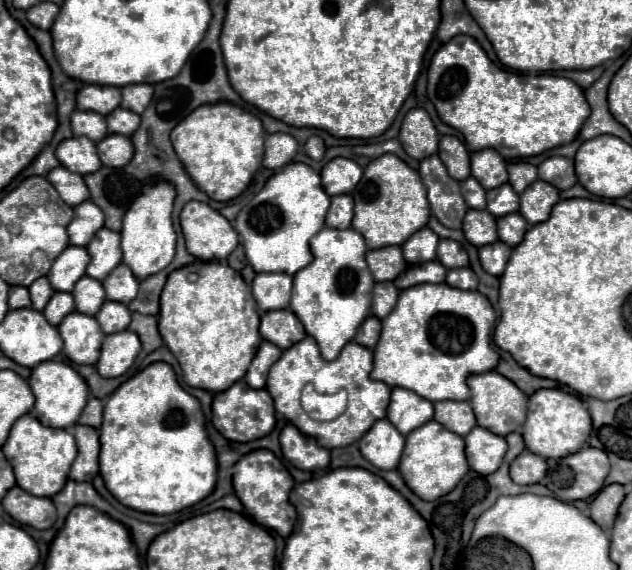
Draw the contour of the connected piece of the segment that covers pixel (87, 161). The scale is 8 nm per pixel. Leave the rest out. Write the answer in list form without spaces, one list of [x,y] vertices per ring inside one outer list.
[[[86,136],[62,140],[62,144],[58,144],[56,148],[56,156],[64,168],[78,172],[82,176],[96,172],[102,166],[102,162],[98,160],[96,144]]]

